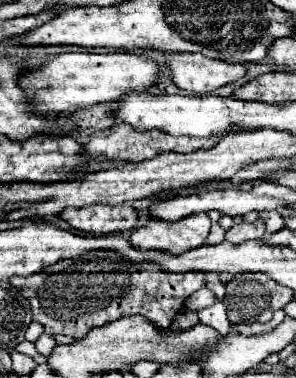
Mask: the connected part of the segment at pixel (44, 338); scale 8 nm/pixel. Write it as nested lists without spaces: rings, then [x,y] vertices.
[[[42,334],[42,336],[40,336],[40,340],[36,342],[36,348],[38,348],[38,352],[40,352],[40,354],[50,356],[50,354],[52,354],[52,350],[54,350],[54,338],[52,338],[52,336],[48,336],[48,334]]]

